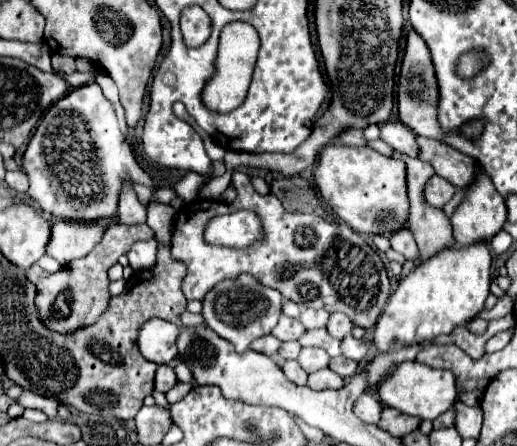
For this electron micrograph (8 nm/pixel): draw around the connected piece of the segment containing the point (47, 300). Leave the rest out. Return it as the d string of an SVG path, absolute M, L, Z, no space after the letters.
M142 223L142 225L114 225L106 231L102 243L94 247L86 257L72 261L72 265L64 265L56 273L46 273L38 265L32 265L28 269L28 279L36 283L38 295L36 305L40 307L40 313L44 315L44 323L48 327L54 327L54 331L76 331L80 327L86 327L88 323L94 323L108 305L110 293L108 293L108 275L106 271L118 263L120 255L126 255L130 247L136 241L152 239L154 231Z

